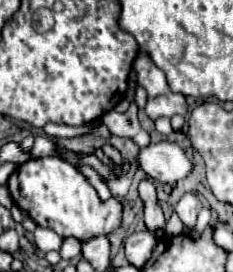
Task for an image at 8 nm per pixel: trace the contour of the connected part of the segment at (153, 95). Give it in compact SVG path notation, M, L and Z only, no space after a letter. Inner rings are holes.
M141 53L135 59L135 71L139 75L137 83L147 89L147 107L145 113L151 119L159 117L173 117L173 115L185 115L187 113L187 103L181 93L173 93L167 85L165 73L157 69L151 59Z

